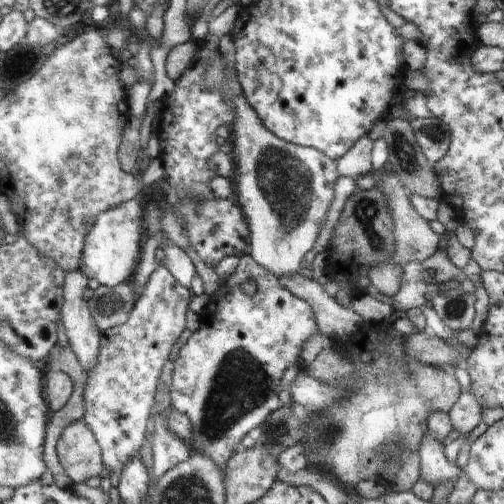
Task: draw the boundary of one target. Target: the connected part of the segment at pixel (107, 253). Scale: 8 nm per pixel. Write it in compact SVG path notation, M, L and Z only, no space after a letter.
M130 199L112 208L107 208L101 213L102 216L98 216L90 229L90 244L86 244L86 256L82 256L83 268L80 271L89 279L94 278L94 280L98 280L102 286L116 287L117 284L130 280L138 272L140 240L142 240L142 234L144 234L142 206L138 204L138 200Z

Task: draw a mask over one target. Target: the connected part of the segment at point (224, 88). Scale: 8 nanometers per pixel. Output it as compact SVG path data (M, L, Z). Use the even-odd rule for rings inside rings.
M218 50L215 59L206 67L205 85L207 89L215 89L232 107L235 119L230 124L230 138L233 151L231 153L236 177L236 191L233 200L240 206L247 218L249 228L249 255L267 271L278 278L282 275L298 273L303 266L303 259L315 245L321 234L322 225L327 224L329 210L334 202L334 187L338 180L337 162L323 155L317 148L303 147L278 138L261 121L258 113L250 106L243 93L237 74L230 66L228 58Z

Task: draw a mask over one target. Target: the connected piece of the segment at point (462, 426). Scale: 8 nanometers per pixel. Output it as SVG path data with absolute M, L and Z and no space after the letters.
M462 392L454 406L449 410L451 425L461 435L472 432L482 421L481 404L472 392Z

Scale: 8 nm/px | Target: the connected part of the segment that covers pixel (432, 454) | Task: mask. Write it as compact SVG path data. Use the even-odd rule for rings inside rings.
M428 432L422 437L419 457L421 462L421 477L430 481L435 488L440 483L458 481L462 470L450 463L444 452L444 445L435 440Z

